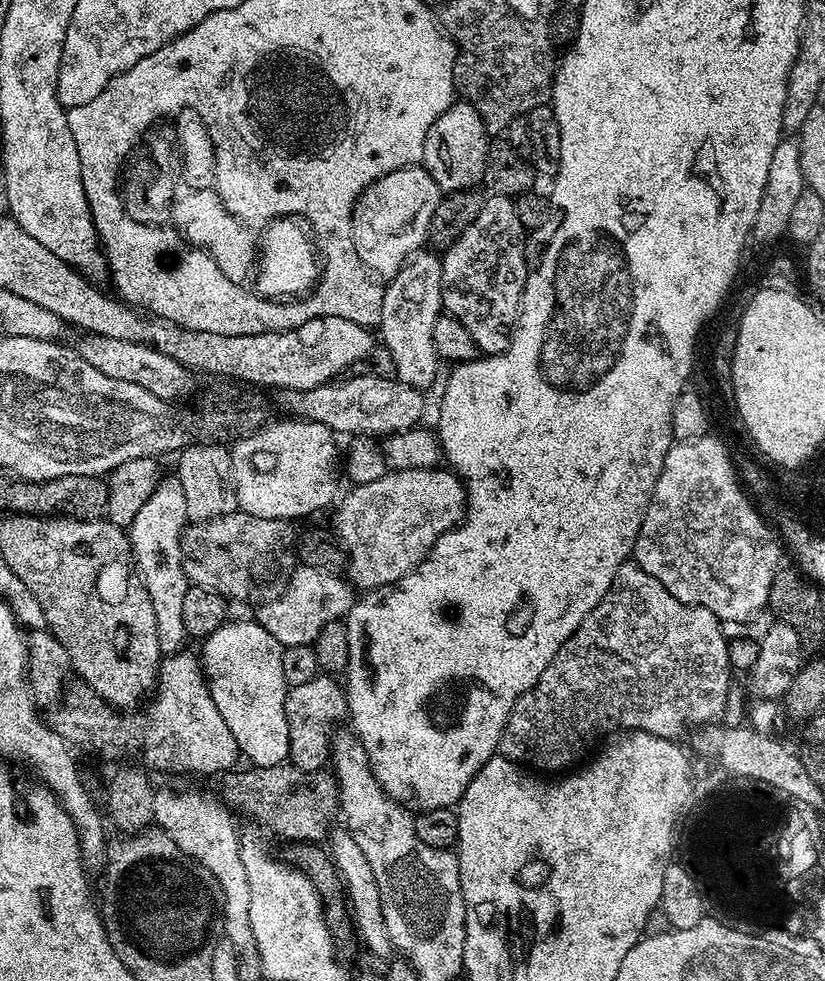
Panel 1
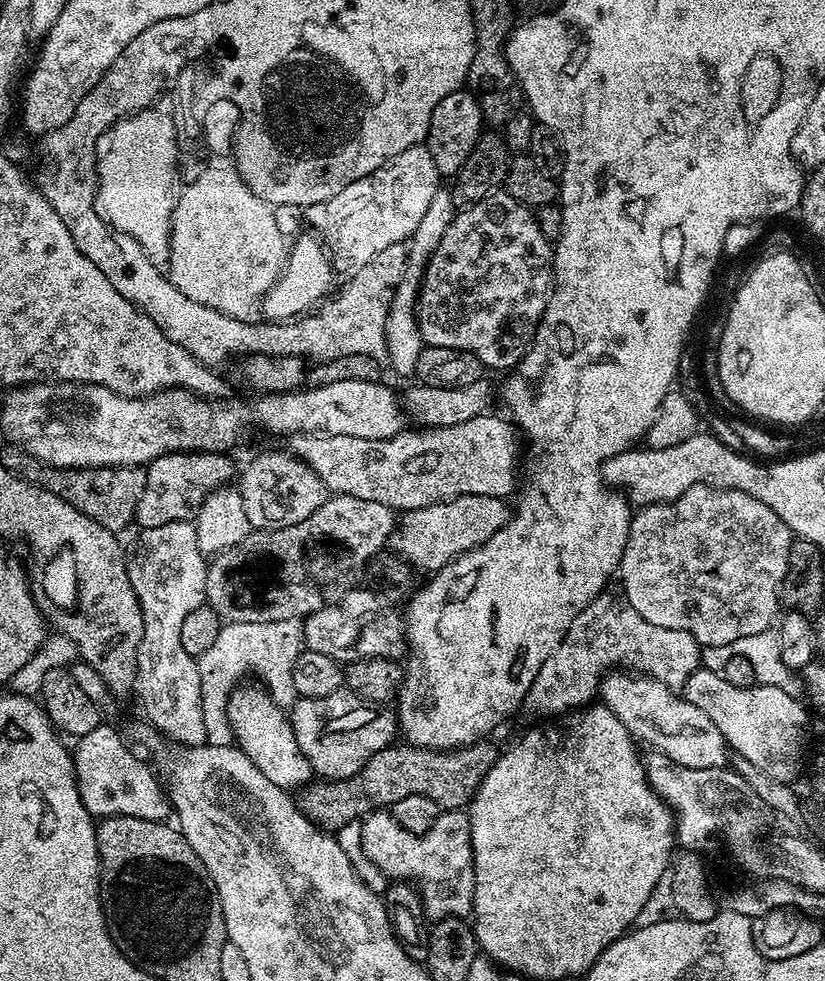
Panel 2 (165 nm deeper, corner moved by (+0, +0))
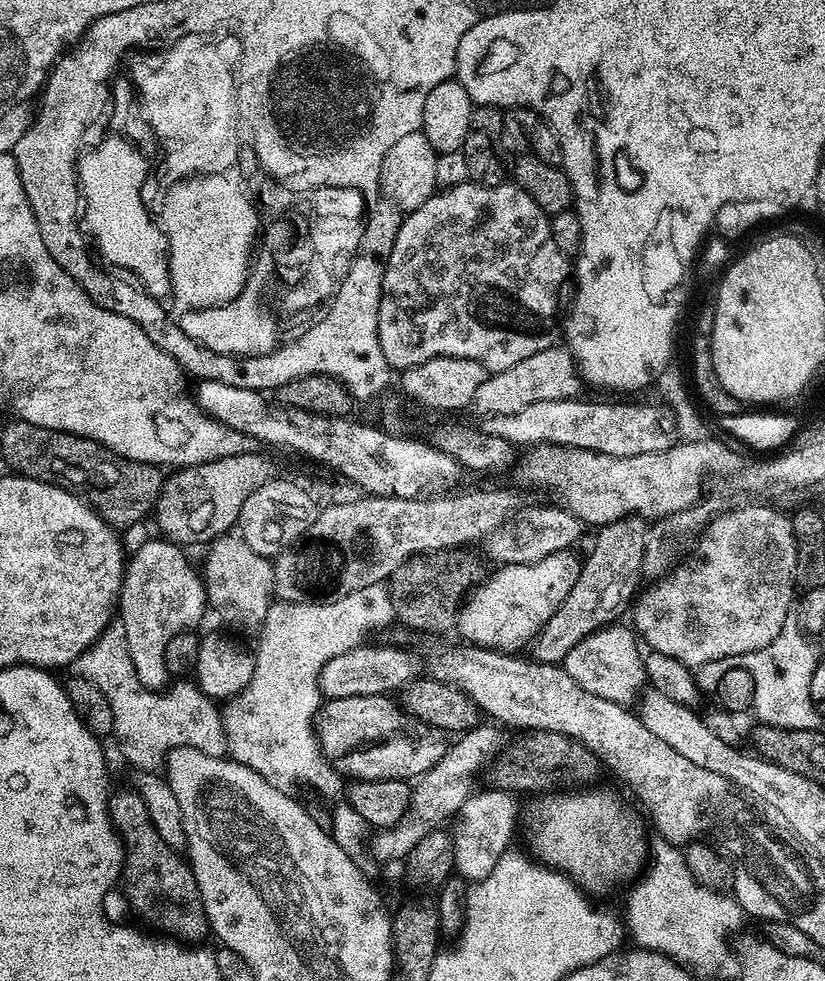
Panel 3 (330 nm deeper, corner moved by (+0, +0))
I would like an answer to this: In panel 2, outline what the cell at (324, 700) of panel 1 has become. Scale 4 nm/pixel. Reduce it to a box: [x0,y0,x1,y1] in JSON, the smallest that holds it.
[290,690,398,780]

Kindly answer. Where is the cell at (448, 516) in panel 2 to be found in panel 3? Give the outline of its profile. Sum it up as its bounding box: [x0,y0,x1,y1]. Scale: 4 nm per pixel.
[482,507,582,565]

